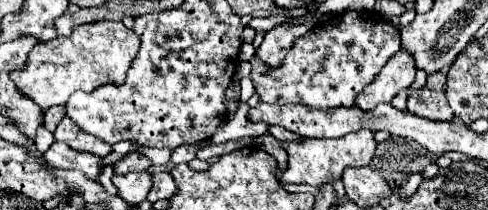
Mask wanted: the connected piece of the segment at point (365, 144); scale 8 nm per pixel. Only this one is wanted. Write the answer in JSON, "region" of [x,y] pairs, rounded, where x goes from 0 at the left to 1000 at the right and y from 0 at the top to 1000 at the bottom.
{"region":[[[736,619],[711,638],[703,657],[641,662],[621,657],[621,676],[592,686],[592,800],[580,819],[576,867],[605,867],[605,876],[637,876],[658,886],[666,867],[686,867],[699,848],[707,790],[752,790],[768,733],[768,629],[764,619]]]}

